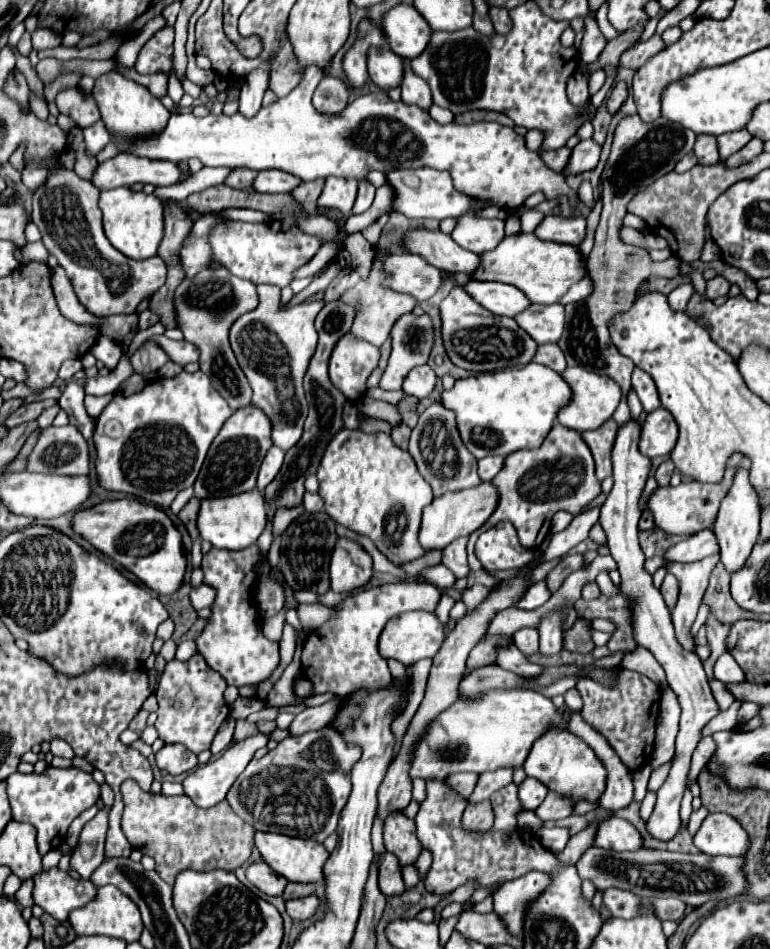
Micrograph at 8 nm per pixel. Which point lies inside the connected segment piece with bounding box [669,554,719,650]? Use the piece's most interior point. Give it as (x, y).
(693, 578)

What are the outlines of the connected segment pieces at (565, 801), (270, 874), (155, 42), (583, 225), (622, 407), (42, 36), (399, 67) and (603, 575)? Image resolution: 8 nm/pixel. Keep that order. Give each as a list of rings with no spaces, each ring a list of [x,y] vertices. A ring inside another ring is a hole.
[[[553,790],[547,794],[547,798],[541,802],[541,806],[535,810],[535,814],[545,822],[545,820],[561,820],[573,814],[575,800],[573,798],[563,798],[561,794],[555,794]]]
[[[263,860],[255,862],[247,868],[247,880],[269,896],[281,896],[287,886],[287,880],[283,876],[275,874]]]
[[[167,26],[153,34],[153,38],[141,48],[135,62],[139,74],[171,74],[171,56],[173,56],[173,28]]]
[[[545,216],[545,220],[535,230],[535,236],[541,240],[553,240],[559,244],[579,246],[587,234],[587,220],[583,216],[563,218],[563,216]]]
[[[622,396],[621,402],[614,412],[612,418],[616,421],[619,427],[630,419],[630,410],[627,403],[627,397]]]
[[[37,28],[33,32],[33,48],[35,50],[47,50],[47,48],[55,48],[59,44],[61,44],[61,36],[59,34],[51,34],[51,30]]]
[[[371,48],[367,52],[369,78],[383,90],[399,86],[403,78],[403,60],[389,48]]]
[[[603,570],[597,575],[596,583],[601,589],[601,592],[607,594],[607,596],[611,596],[611,594],[617,590],[617,588],[613,586],[613,582],[611,581],[607,570]]]

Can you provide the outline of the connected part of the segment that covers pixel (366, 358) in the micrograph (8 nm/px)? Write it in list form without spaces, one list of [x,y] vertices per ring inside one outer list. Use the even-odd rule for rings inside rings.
[[[345,334],[333,354],[329,364],[329,376],[333,386],[343,392],[349,402],[357,402],[363,398],[367,390],[367,378],[377,368],[379,362],[379,348],[371,346],[369,342],[355,340],[351,334]]]

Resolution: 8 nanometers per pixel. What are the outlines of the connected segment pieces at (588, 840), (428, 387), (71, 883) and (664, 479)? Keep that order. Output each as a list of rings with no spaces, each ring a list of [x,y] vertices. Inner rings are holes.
[[[593,822],[593,824],[589,824],[581,834],[573,836],[573,838],[567,842],[565,850],[557,854],[557,858],[559,858],[563,864],[575,864],[575,862],[583,856],[583,852],[585,852],[589,846],[593,846],[593,838],[595,838],[597,826],[599,826],[599,822]]]
[[[423,364],[423,366],[415,366],[415,368],[407,374],[407,378],[405,378],[405,382],[403,382],[403,390],[405,390],[409,396],[415,396],[415,398],[423,400],[423,398],[427,398],[427,396],[433,392],[435,382],[437,382],[435,372],[433,372],[427,364]]]
[[[59,868],[41,872],[39,876],[35,876],[33,882],[35,904],[61,924],[67,922],[71,910],[85,906],[97,894],[97,888],[91,880],[75,880]]]
[[[665,460],[665,462],[661,462],[661,464],[657,466],[657,470],[655,470],[655,480],[659,482],[659,486],[669,486],[669,478],[671,478],[673,470],[675,470],[675,466],[673,466],[671,460]]]

